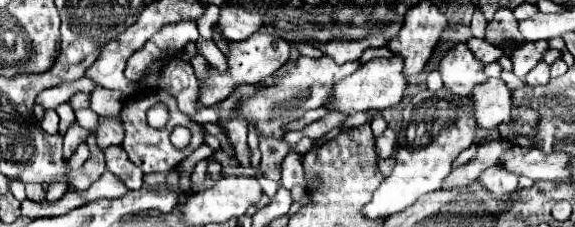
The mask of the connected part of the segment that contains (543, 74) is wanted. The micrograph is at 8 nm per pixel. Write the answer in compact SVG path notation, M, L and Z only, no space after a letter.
M539 62L525 78L523 78L529 86L545 85L550 80L549 66L547 62Z

